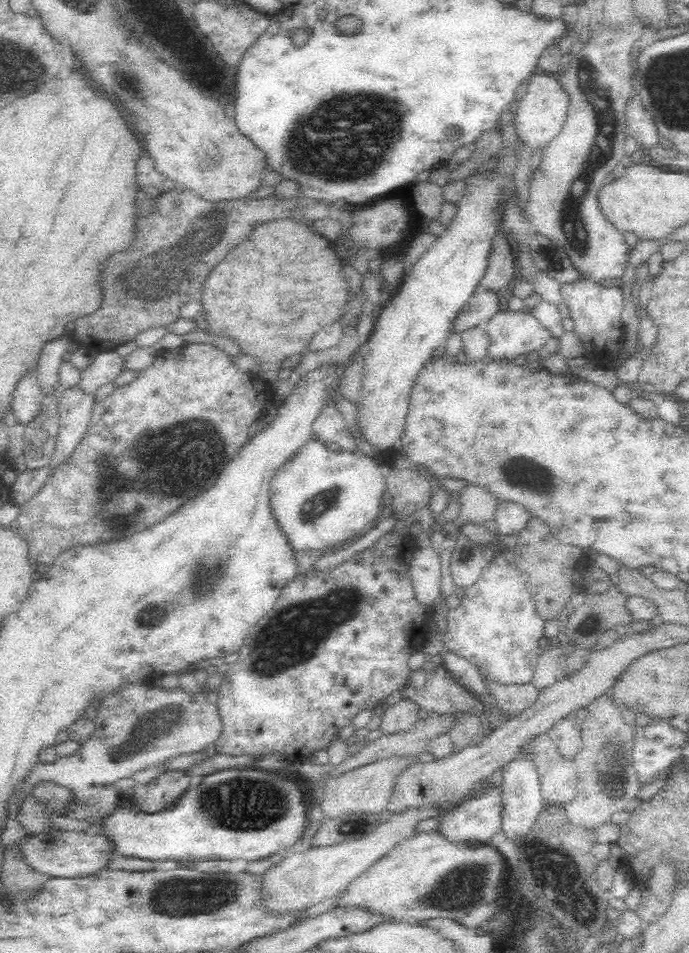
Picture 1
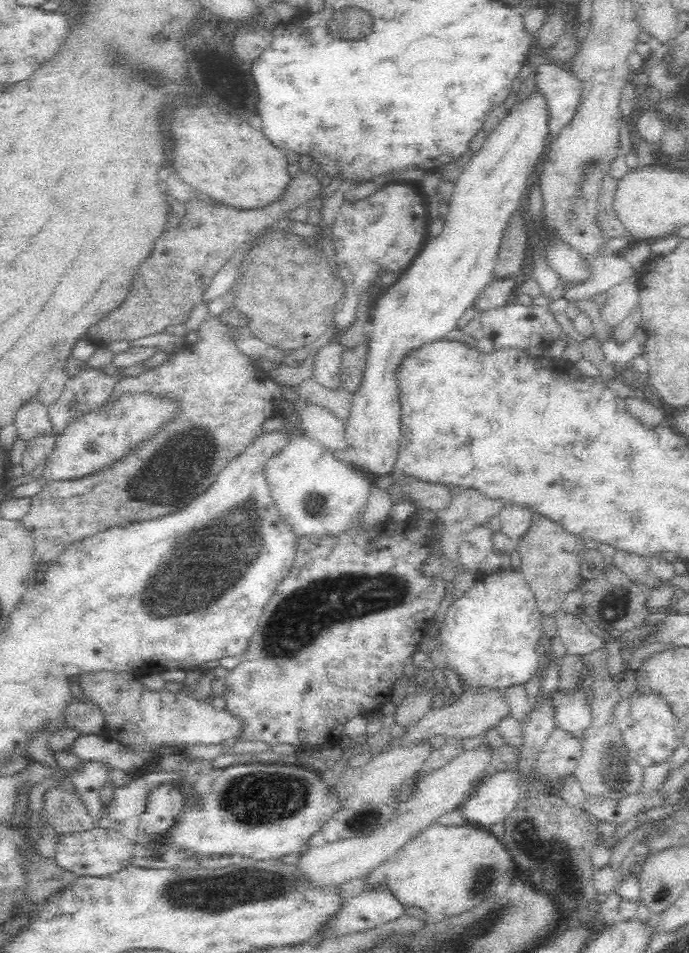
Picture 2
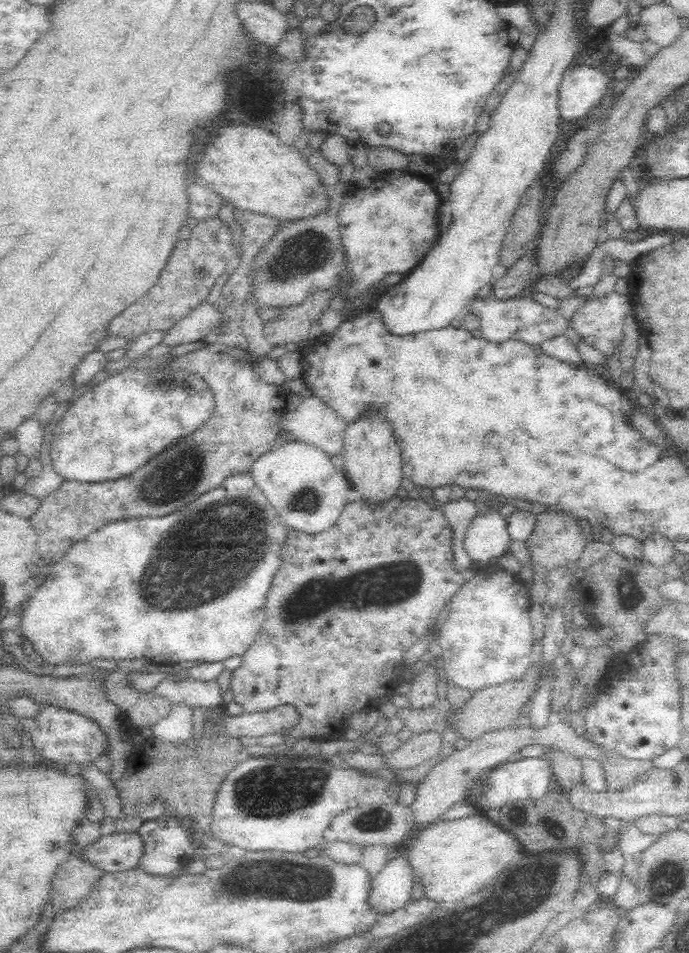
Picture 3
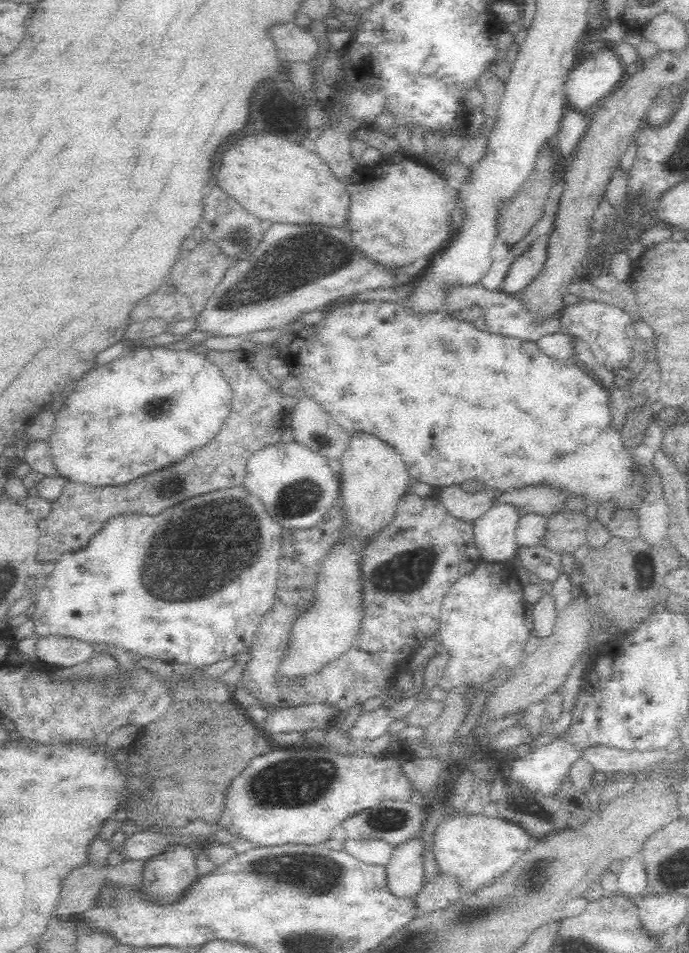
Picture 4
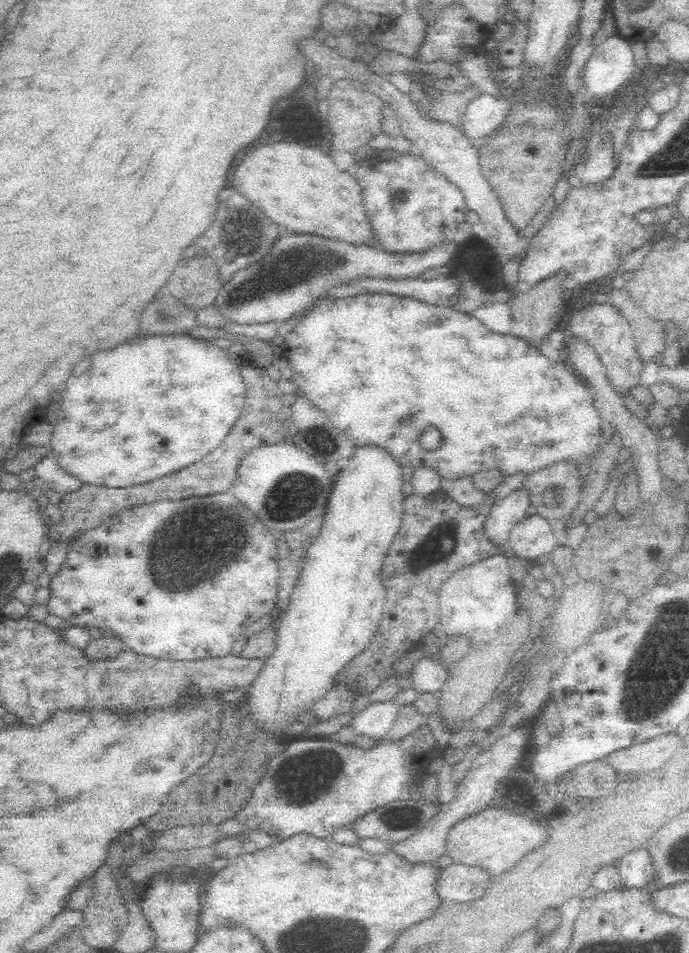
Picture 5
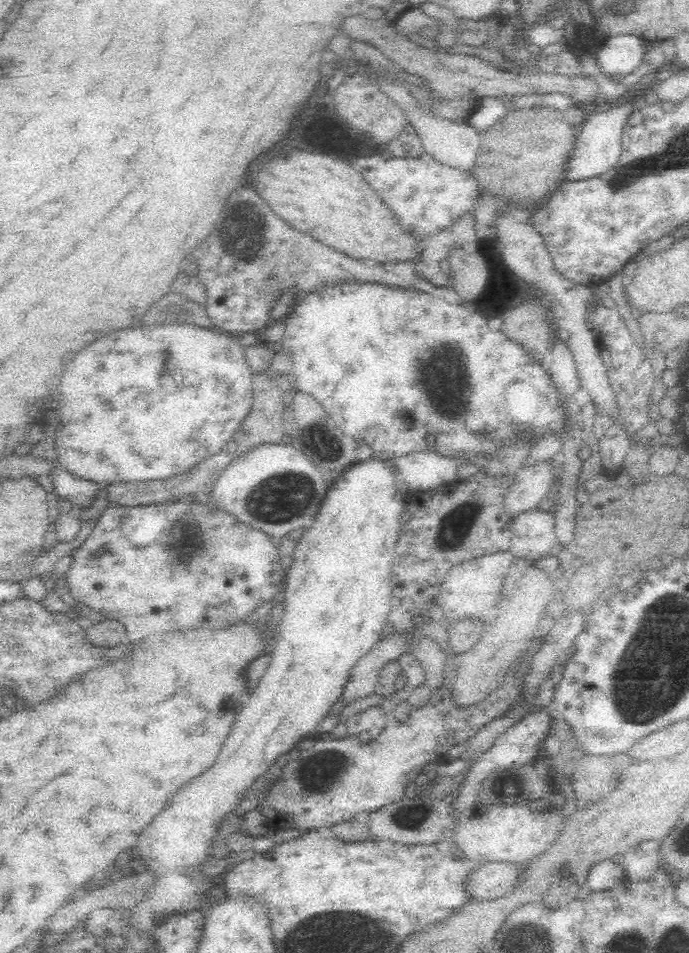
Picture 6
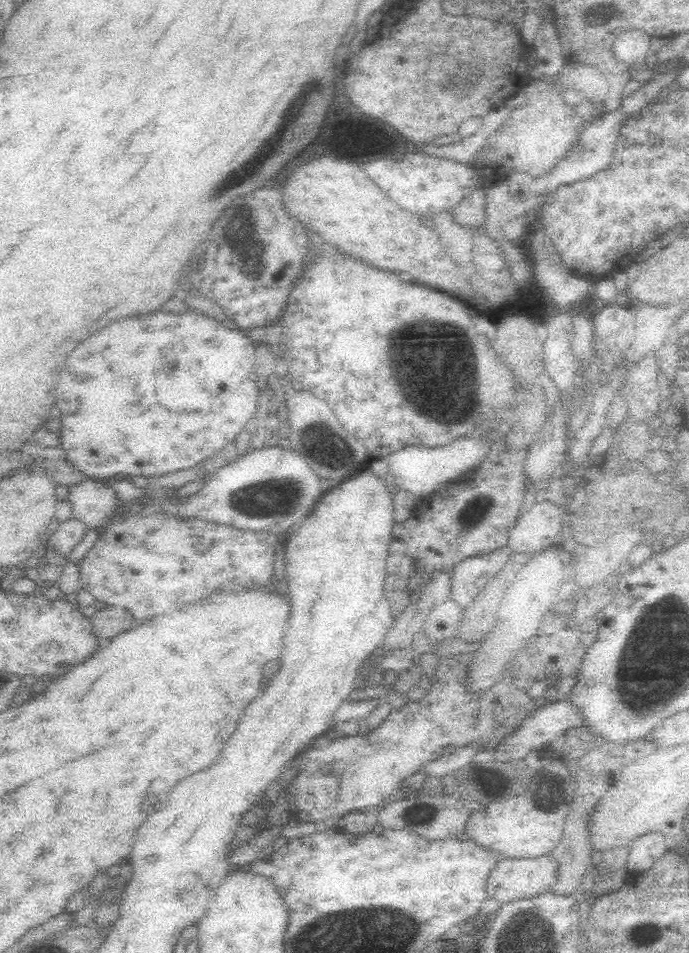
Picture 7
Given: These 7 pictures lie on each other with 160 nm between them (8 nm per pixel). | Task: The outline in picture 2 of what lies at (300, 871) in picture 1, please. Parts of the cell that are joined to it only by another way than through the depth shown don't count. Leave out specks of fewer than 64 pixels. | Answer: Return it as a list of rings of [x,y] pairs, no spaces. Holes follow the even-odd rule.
[[[484,740],[478,748],[466,750],[461,748],[461,753],[441,768],[432,769],[421,777],[411,799],[407,803],[396,806],[396,814],[386,821],[378,830],[364,836],[364,838],[340,838],[340,840],[326,840],[322,828],[308,840],[306,849],[300,852],[297,866],[302,866],[316,882],[335,882],[340,884],[352,880],[368,870],[375,869],[387,858],[396,854],[409,840],[418,836],[436,820],[449,811],[463,807],[464,802],[472,794],[477,779],[485,775],[484,770],[490,768],[492,759],[498,759],[498,752],[492,749],[492,744]]]

